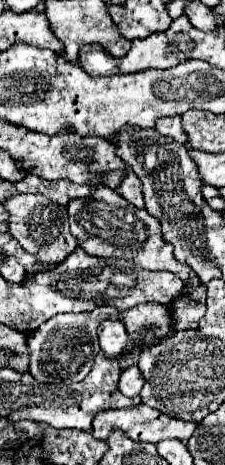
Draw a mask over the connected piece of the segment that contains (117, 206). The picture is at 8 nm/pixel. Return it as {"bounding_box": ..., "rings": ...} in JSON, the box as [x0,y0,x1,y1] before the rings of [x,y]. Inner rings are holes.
{"bounding_box":[68,187,200,285],"rings":[[[98,187],[86,199],[72,199],[68,203],[68,221],[70,231],[78,241],[78,247],[82,247],[88,255],[130,259],[142,269],[170,271],[184,279],[186,285],[200,285],[196,273],[188,265],[182,265],[172,257],[172,245],[162,241],[160,223],[150,217],[146,209],[136,209],[134,205],[128,205],[128,201],[124,201],[124,197],[120,197],[114,189]]]}

